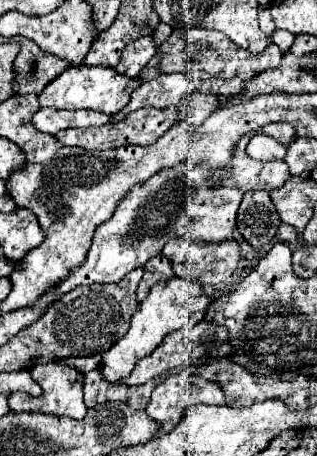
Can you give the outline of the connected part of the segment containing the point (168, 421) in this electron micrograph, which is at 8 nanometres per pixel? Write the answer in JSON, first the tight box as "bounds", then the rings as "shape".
{"bounds":[145,373,223,433],"shape":[[[181,373],[167,377],[161,385],[157,385],[157,389],[153,389],[151,401],[145,411],[153,421],[159,421],[163,425],[161,433],[169,433],[173,427],[177,427],[177,421],[181,421],[185,409],[197,403],[223,405],[221,387],[205,381],[203,377]]]}

